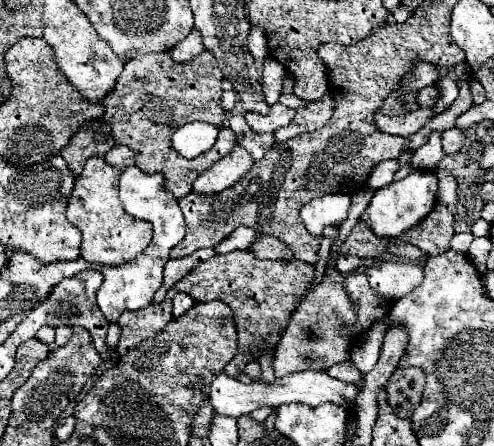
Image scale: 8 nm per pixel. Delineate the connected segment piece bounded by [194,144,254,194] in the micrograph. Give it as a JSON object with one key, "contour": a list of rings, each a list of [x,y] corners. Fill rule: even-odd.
{"contour":[[[236,144],[228,156],[198,176],[194,182],[194,192],[212,194],[224,190],[226,186],[232,186],[250,170],[252,162],[252,156],[240,144]]]}

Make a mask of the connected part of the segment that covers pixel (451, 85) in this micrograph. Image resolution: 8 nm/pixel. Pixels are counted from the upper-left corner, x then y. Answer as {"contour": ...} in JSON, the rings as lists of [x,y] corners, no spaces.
{"contour":[[[438,76],[438,80],[434,82],[434,88],[438,90],[438,96],[436,96],[436,104],[432,106],[432,112],[440,114],[456,100],[458,86],[450,76]]]}

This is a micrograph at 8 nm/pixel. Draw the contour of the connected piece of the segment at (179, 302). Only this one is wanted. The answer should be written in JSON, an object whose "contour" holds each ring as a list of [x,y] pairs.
{"contour":[[[176,294],[174,296],[174,318],[182,316],[192,304],[194,304],[194,300],[188,294]]]}

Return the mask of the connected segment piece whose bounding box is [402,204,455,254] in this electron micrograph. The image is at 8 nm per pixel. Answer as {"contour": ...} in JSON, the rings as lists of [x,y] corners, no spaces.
{"contour":[[[436,204],[432,212],[408,234],[402,234],[402,238],[410,240],[410,243],[426,254],[440,254],[450,248],[450,238],[454,236],[455,217],[450,210],[441,204]]]}

